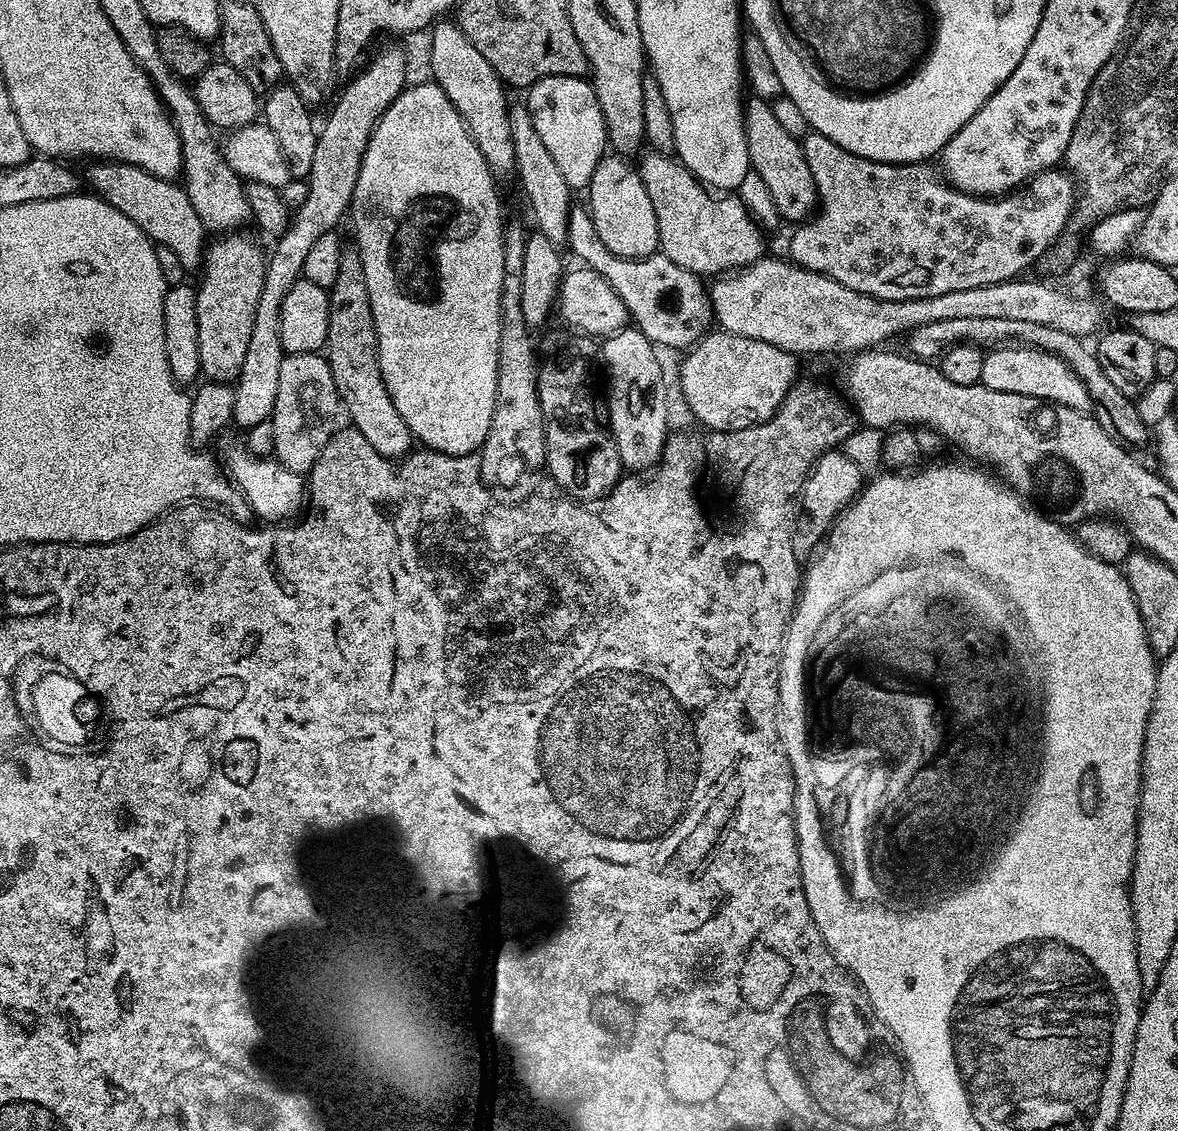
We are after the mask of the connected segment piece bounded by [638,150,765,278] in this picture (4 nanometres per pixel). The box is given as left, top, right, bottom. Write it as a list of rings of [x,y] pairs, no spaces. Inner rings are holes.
[[[645,151],[639,157],[638,171],[650,194],[654,218],[658,218],[659,251],[670,262],[701,277],[716,278],[765,255],[765,233],[739,195],[713,194],[679,159],[662,152]]]

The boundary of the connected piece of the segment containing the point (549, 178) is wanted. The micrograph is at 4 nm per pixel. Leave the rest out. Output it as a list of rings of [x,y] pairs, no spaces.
[[[513,103],[508,113],[510,134],[514,138],[515,179],[520,179],[520,184],[524,187],[524,196],[532,207],[533,218],[536,219],[535,227],[542,234],[546,234],[550,242],[554,242],[557,246],[563,245],[568,238],[568,213],[574,207],[573,193],[568,187],[566,178],[562,178],[562,174],[558,171],[553,156],[546,151],[542,138],[538,138],[538,130],[534,130],[532,115],[528,113],[527,107],[523,103]]]

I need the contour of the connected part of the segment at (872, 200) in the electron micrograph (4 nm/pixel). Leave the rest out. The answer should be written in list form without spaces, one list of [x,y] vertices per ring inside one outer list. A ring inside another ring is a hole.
[[[813,131],[803,137],[802,143],[814,178],[818,211],[789,238],[787,259],[799,268],[823,272],[842,286],[876,300],[930,298],[950,290],[1015,280],[1065,235],[1064,227],[1069,227],[1078,199],[1077,185],[1064,170],[1043,173],[1044,200],[1025,190],[989,198],[960,192],[928,162],[883,164],[850,154],[838,142],[830,142],[826,134]]]

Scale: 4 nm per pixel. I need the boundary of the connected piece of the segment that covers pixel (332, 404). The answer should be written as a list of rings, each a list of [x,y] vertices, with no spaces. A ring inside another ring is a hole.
[[[320,352],[287,353],[278,370],[278,398],[274,398],[274,410],[270,417],[274,426],[274,458],[286,470],[307,474],[312,471],[314,462],[322,454],[322,450],[332,441],[333,432],[337,431],[336,415],[341,415],[340,395],[334,386],[334,374],[328,365],[327,355]]]

